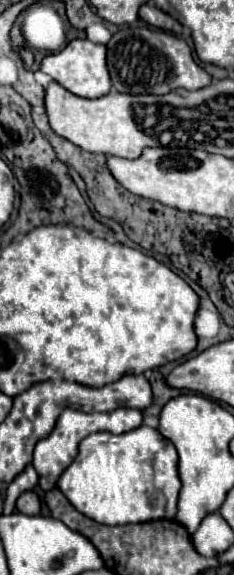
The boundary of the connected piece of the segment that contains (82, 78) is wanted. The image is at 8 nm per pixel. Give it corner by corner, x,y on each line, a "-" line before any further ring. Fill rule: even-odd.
72,40
64,50
44,56
40,70
52,76
66,90
82,98
100,98
112,90
110,74
106,70
106,46
94,44
90,40

